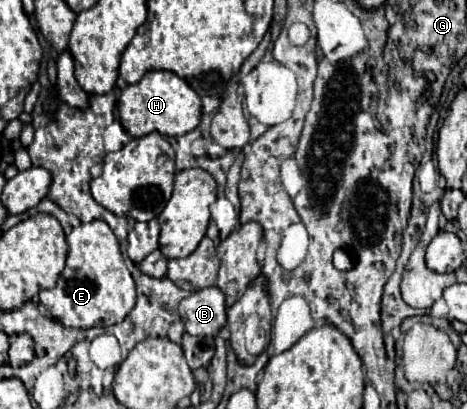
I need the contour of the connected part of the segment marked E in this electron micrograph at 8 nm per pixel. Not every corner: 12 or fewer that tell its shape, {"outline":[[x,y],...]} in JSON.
{"outline":[[106,221],[66,237],[40,303],[66,327],[120,323],[136,285]]}

